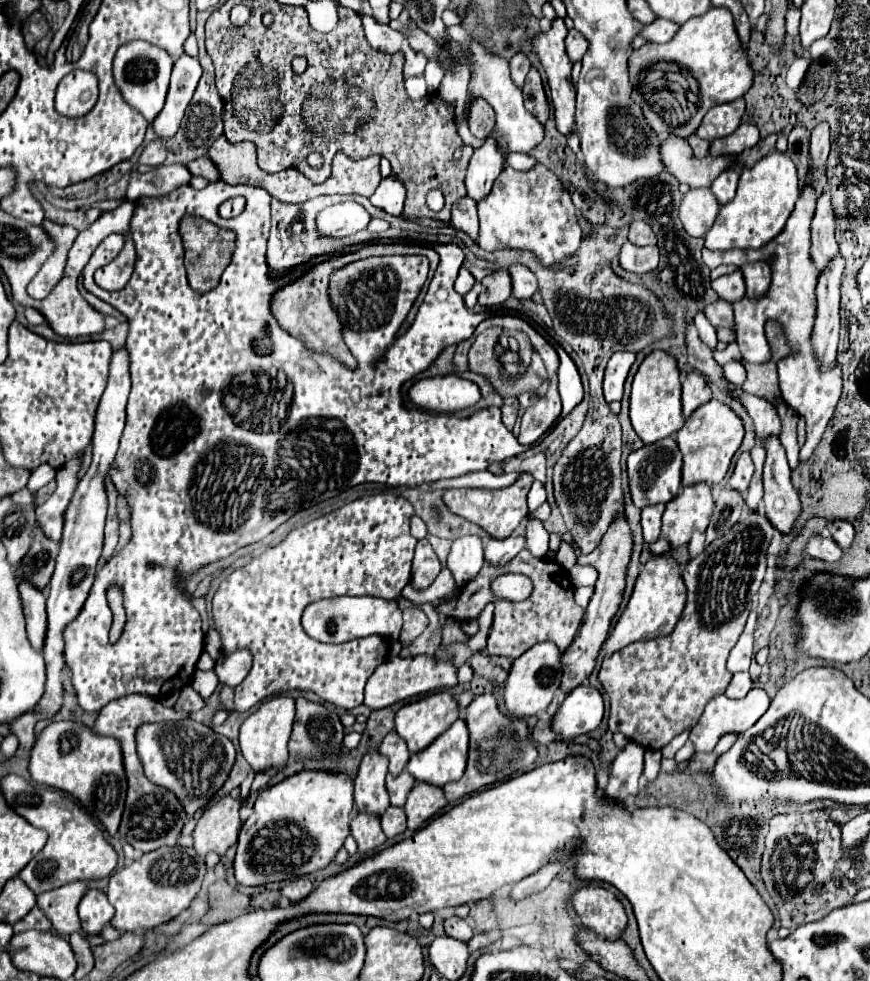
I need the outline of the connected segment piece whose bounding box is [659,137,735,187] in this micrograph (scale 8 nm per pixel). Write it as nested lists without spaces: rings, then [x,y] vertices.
[[[679,137],[661,141],[659,149],[667,171],[673,173],[679,183],[687,183],[689,187],[709,187],[723,171],[735,169],[735,165],[731,165],[731,157],[707,155],[697,159],[687,141]]]

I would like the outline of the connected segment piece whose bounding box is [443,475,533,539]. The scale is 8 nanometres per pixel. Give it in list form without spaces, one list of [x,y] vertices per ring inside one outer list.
[[[525,475],[505,489],[447,489],[443,493],[443,503],[457,505],[459,517],[481,525],[493,539],[505,539],[515,531],[521,519],[527,517],[527,493],[531,483],[533,477]]]

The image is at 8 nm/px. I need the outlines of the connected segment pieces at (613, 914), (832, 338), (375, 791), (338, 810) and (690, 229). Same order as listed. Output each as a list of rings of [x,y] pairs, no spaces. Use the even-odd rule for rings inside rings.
[[[587,885],[577,889],[571,895],[571,905],[585,927],[607,939],[619,939],[627,925],[621,901],[603,887]]]
[[[841,253],[833,255],[827,267],[821,271],[817,285],[817,317],[813,331],[813,349],[817,359],[823,363],[823,369],[831,369],[837,357],[837,341],[839,341],[839,285],[845,269],[845,261]]]
[[[369,749],[363,755],[355,777],[355,807],[359,811],[369,811],[381,815],[389,807],[389,795],[385,789],[387,759],[379,749]]]
[[[305,769],[281,783],[263,789],[255,801],[253,815],[243,823],[237,855],[235,855],[235,877],[239,885],[265,885],[273,881],[295,879],[319,869],[325,869],[343,847],[349,835],[349,821],[353,809],[353,779],[347,773],[327,773]]]
[[[691,189],[681,203],[679,219],[691,237],[703,237],[719,213],[719,203],[709,189]]]

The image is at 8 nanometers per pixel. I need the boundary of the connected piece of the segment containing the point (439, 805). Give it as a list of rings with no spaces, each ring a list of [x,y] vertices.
[[[417,783],[405,803],[407,811],[407,827],[411,831],[417,831],[423,827],[425,821],[429,821],[433,815],[437,815],[447,805],[447,799],[443,795],[441,787],[429,785],[429,783]]]

